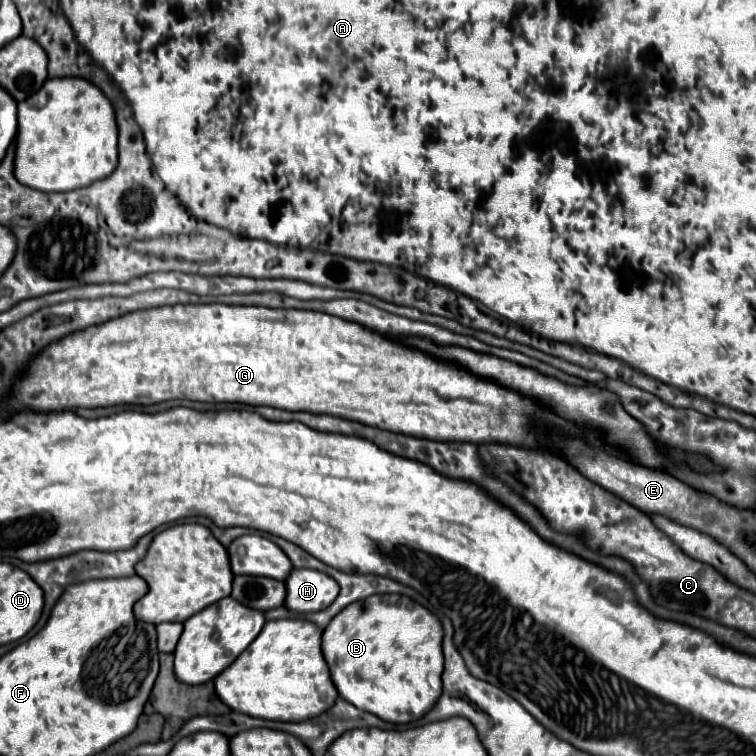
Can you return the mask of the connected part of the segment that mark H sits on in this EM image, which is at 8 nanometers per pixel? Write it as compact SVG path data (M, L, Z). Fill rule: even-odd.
M292 570L284 580L286 602L284 606L292 612L320 612L328 608L338 596L338 584L334 578L318 570Z

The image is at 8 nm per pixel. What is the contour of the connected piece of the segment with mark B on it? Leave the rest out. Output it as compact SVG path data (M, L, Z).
M374 594L366 600L352 602L326 626L322 636L322 654L328 662L332 682L346 702L384 722L406 724L422 718L440 696L440 676L444 668L442 638L444 630L440 620L418 602L402 594Z

